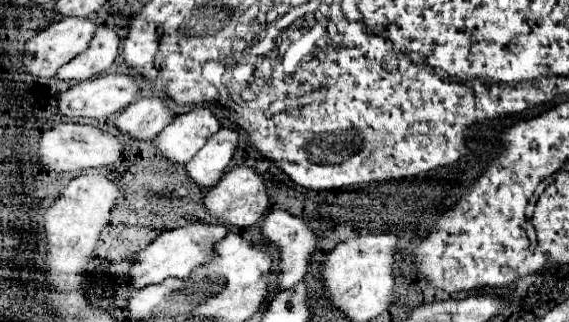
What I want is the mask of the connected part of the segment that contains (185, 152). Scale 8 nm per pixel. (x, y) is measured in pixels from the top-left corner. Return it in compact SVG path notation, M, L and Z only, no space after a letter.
M193 106L189 112L177 116L157 138L157 150L175 164L189 162L209 136L221 130L219 118L207 106Z

